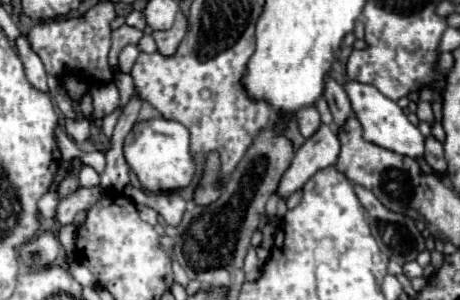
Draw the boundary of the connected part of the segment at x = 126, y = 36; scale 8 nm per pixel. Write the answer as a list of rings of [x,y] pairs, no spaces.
[[[121,25],[119,29],[113,31],[113,47],[111,47],[111,53],[119,53],[125,45],[135,45],[139,43],[139,39],[143,37],[143,31],[135,29],[135,27],[129,27],[129,25]]]

